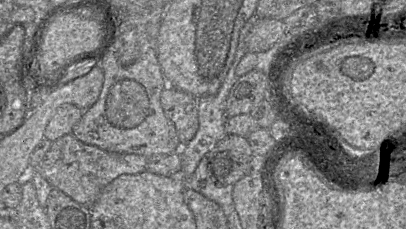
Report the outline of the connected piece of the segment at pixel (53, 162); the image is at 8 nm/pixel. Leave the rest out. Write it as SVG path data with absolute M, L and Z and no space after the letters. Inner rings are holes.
M70 133L54 141L44 159L33 169L37 169L53 188L59 189L79 204L92 207L110 182L123 174L145 171L147 160L142 155L102 150L81 142Z

